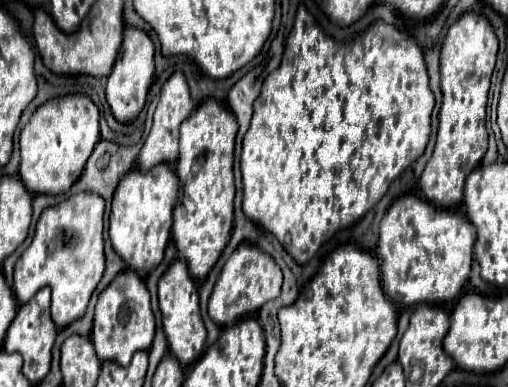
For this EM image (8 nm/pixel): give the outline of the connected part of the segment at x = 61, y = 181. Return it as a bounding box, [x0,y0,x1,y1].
[19,94,99,194]

